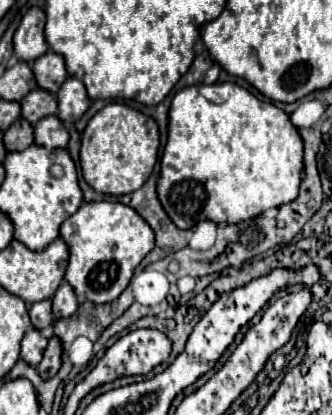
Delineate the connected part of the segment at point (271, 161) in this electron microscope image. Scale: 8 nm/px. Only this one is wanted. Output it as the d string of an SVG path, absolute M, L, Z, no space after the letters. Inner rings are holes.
M232 82L188 86L176 92L168 110L168 140L160 158L160 178L156 184L158 200L180 230L194 228L204 220L214 224L238 224L268 208L292 202L298 196L304 168L302 156L302 138L284 110L258 100L246 88Z

